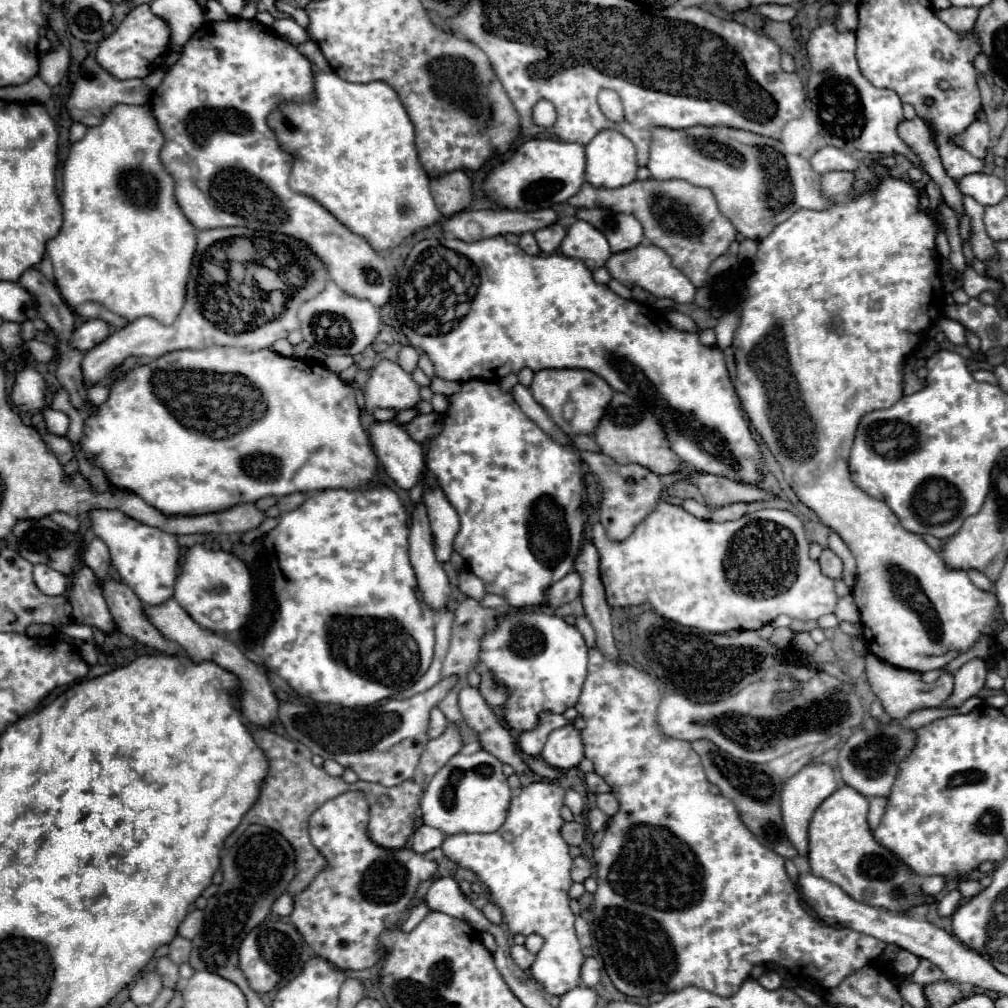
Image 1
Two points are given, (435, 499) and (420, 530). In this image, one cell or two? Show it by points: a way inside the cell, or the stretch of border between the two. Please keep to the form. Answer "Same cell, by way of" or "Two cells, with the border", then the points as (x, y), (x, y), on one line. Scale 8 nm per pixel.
Two cells, with the border (422, 501), (427, 505), (427, 512), (434, 540), (434, 553), (436, 559), (444, 565)

